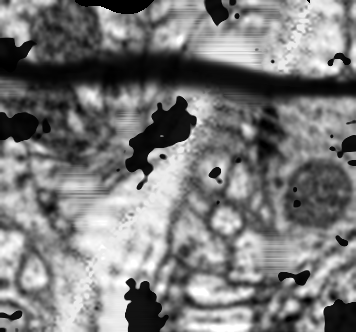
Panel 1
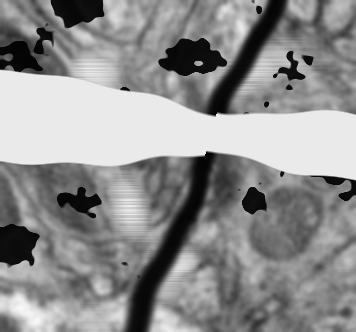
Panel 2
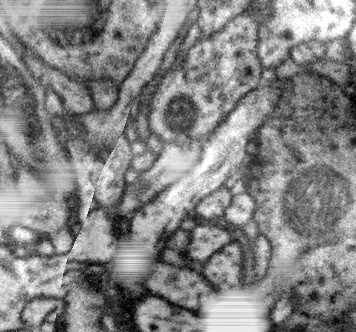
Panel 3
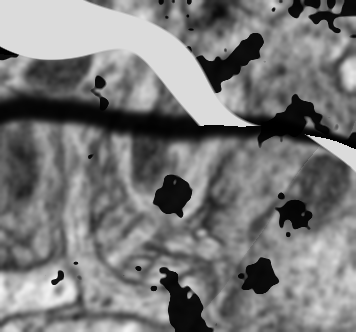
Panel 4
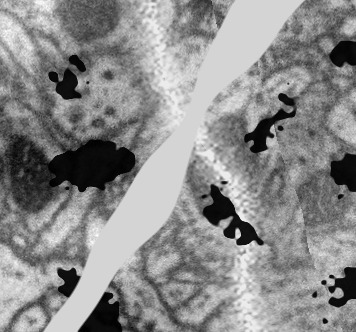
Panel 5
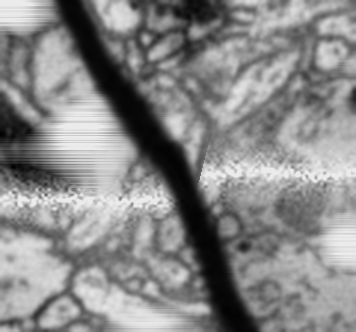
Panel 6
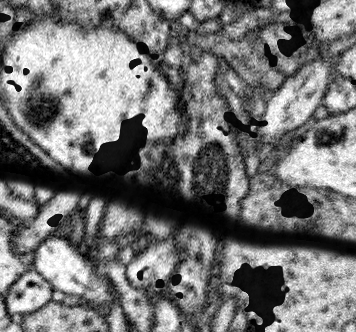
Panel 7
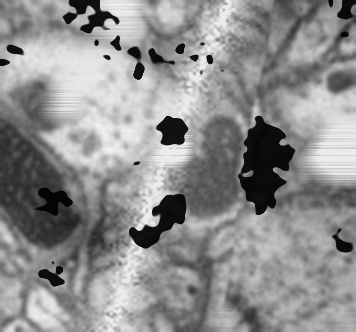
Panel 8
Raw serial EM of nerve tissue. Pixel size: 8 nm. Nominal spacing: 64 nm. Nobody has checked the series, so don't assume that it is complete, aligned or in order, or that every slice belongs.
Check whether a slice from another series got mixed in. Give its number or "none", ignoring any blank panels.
none

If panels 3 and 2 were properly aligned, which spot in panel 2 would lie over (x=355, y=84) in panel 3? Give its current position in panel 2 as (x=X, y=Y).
(x=325, y=62)

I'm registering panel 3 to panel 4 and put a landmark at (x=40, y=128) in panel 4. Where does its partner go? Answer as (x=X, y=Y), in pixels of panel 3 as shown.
(x=50, y=154)

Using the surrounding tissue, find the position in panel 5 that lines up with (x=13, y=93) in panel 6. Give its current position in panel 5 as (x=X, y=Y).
(x=15, y=101)

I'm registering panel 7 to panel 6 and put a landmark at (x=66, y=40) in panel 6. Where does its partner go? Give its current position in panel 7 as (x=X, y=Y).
(x=46, y=57)

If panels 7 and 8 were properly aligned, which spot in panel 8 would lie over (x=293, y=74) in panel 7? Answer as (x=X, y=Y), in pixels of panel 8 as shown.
(x=306, y=19)

